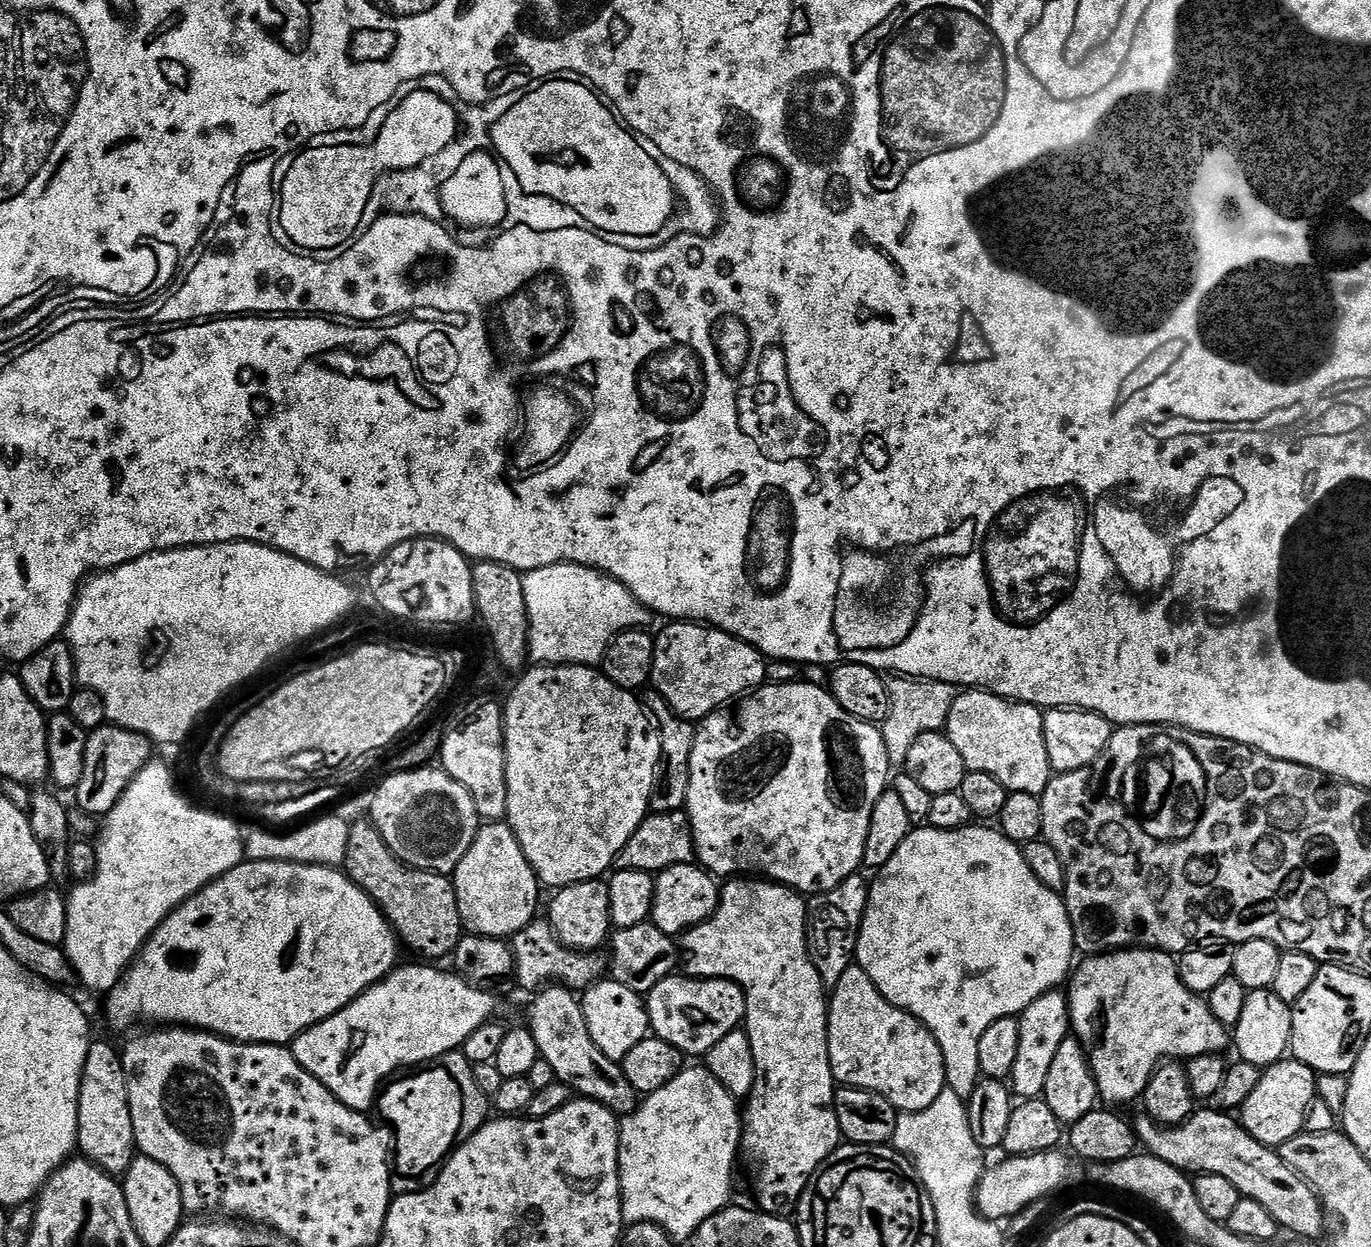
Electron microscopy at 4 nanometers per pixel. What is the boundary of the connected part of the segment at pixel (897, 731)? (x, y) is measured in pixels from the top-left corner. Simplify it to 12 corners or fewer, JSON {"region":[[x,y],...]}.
{"region":[[899,674],[882,721],[889,765],[947,725],[955,684]]}

